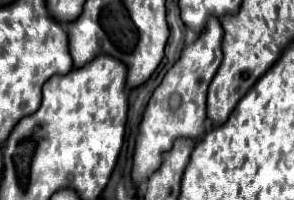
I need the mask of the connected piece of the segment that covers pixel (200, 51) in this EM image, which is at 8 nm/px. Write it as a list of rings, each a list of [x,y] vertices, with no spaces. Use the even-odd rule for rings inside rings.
[[[210,17],[204,31],[188,45],[184,45],[180,59],[174,67],[164,75],[162,83],[156,87],[154,95],[148,101],[140,123],[140,137],[134,149],[134,167],[132,179],[134,183],[144,183],[152,171],[156,171],[162,163],[162,153],[168,151],[178,137],[200,139],[206,131],[206,89],[216,75],[222,61],[222,25],[218,17]]]

